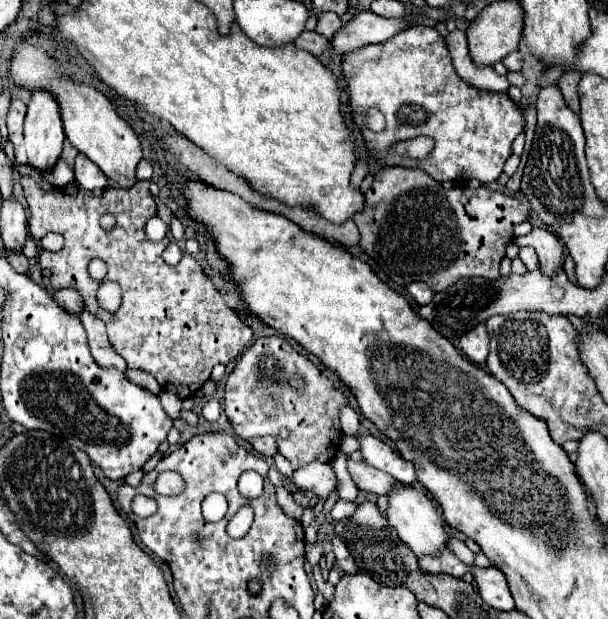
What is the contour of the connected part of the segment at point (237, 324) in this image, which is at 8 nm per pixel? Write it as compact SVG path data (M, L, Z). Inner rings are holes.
M25 175L21 177L21 185L31 211L29 233L45 235L53 231L65 237L61 251L39 255L39 265L51 271L51 287L73 287L81 293L85 309L107 325L109 341L127 361L129 369L151 373L163 391L171 391L179 399L189 399L211 377L213 365L227 365L251 343L253 331L225 305L201 265L189 253L183 253L179 265L167 265L161 253L169 245L169 239L165 237L159 243L147 239L145 225L157 215L149 181L139 181L131 189L105 187L87 191L75 181L65 187L43 189ZM103 213L111 213L117 219L113 231L101 229L99 219ZM95 257L107 265L105 279L121 285L123 301L115 313L99 309L95 293L101 283L93 281L87 273L87 265Z

